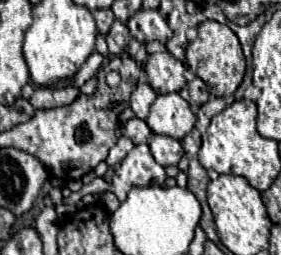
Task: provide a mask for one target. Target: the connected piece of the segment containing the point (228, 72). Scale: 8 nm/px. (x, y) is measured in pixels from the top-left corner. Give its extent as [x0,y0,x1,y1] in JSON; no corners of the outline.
[187,20,246,96]

